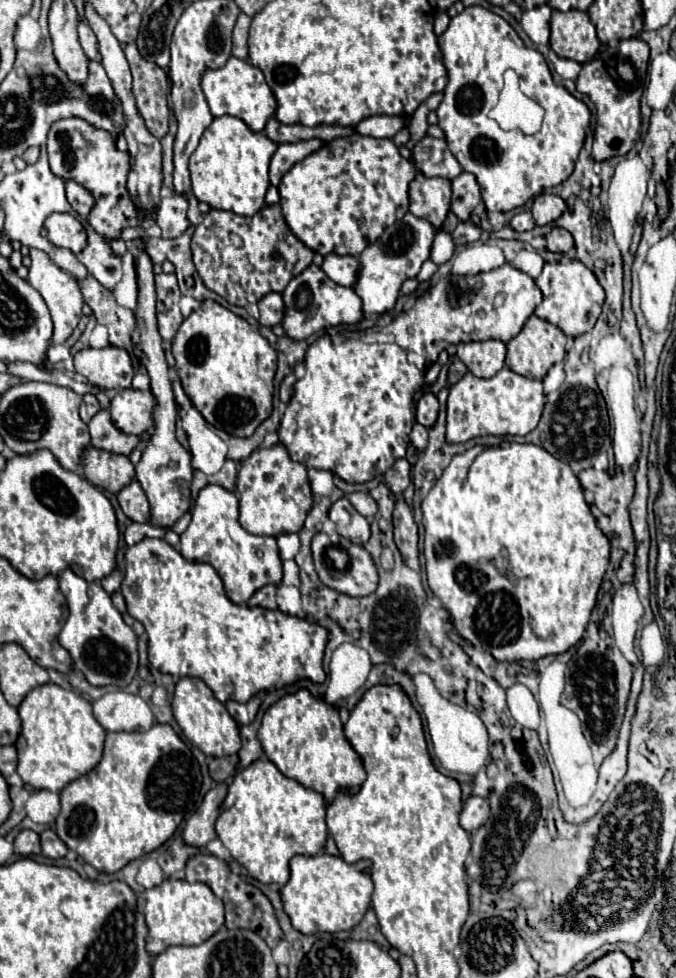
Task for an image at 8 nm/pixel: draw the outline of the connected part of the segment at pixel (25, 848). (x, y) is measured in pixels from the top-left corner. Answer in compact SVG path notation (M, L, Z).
M22 830L14 840L14 852L20 856L40 854L40 836L34 830Z

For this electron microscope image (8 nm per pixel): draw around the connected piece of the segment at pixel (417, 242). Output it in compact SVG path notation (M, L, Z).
M408 212L400 222L384 230L384 234L372 246L368 246L368 250L364 250L364 254L358 256L360 278L354 290L362 298L364 312L384 314L394 308L402 282L408 278L416 278L420 266L430 258L430 250L436 234L438 230L428 220Z

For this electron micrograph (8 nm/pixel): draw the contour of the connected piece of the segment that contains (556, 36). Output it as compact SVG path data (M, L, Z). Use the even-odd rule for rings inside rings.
M554 10L550 18L550 30L550 46L560 58L570 58L584 64L592 60L600 48L596 28L586 12Z

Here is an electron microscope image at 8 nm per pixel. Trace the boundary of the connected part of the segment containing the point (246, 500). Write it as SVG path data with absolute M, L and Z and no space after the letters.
M282 444L258 448L242 462L236 492L240 496L240 524L252 534L278 536L298 532L314 504L306 466L290 460Z

